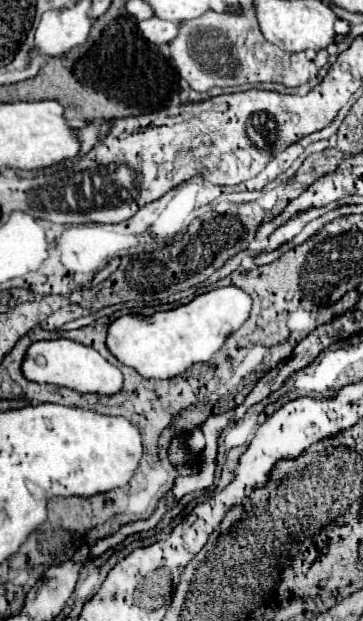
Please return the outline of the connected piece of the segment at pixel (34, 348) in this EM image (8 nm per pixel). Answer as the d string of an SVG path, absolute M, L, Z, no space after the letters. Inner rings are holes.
M67 338L33 342L29 346L29 352L25 354L25 364L21 366L21 370L27 380L55 384L55 386L67 386L75 392L113 396L113 394L121 392L121 386L123 386L123 374L117 366L107 362L97 350L77 344L73 340L67 340Z

